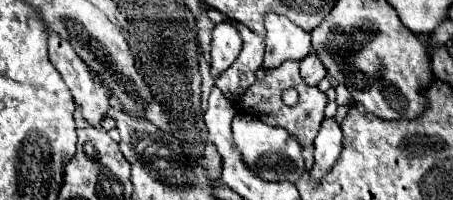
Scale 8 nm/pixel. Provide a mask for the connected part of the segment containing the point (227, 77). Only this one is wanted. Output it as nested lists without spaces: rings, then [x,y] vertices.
[[[233,23],[233,25],[239,29],[239,33],[243,37],[243,49],[241,49],[241,55],[235,59],[235,63],[215,79],[215,87],[219,87],[223,91],[227,101],[239,113],[239,101],[241,101],[243,93],[255,83],[255,79],[257,79],[255,73],[263,63],[265,39],[259,39],[259,35],[247,31],[239,23]]]

